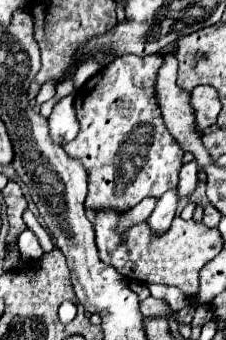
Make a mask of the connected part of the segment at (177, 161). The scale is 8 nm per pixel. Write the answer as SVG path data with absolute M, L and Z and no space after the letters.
M163 54L117 58L117 62L99 70L79 88L75 108L81 134L69 146L63 146L63 150L87 168L87 208L113 208L121 212L133 208L147 196L161 196L177 186L185 150L167 130L159 108L155 80L163 64Z

